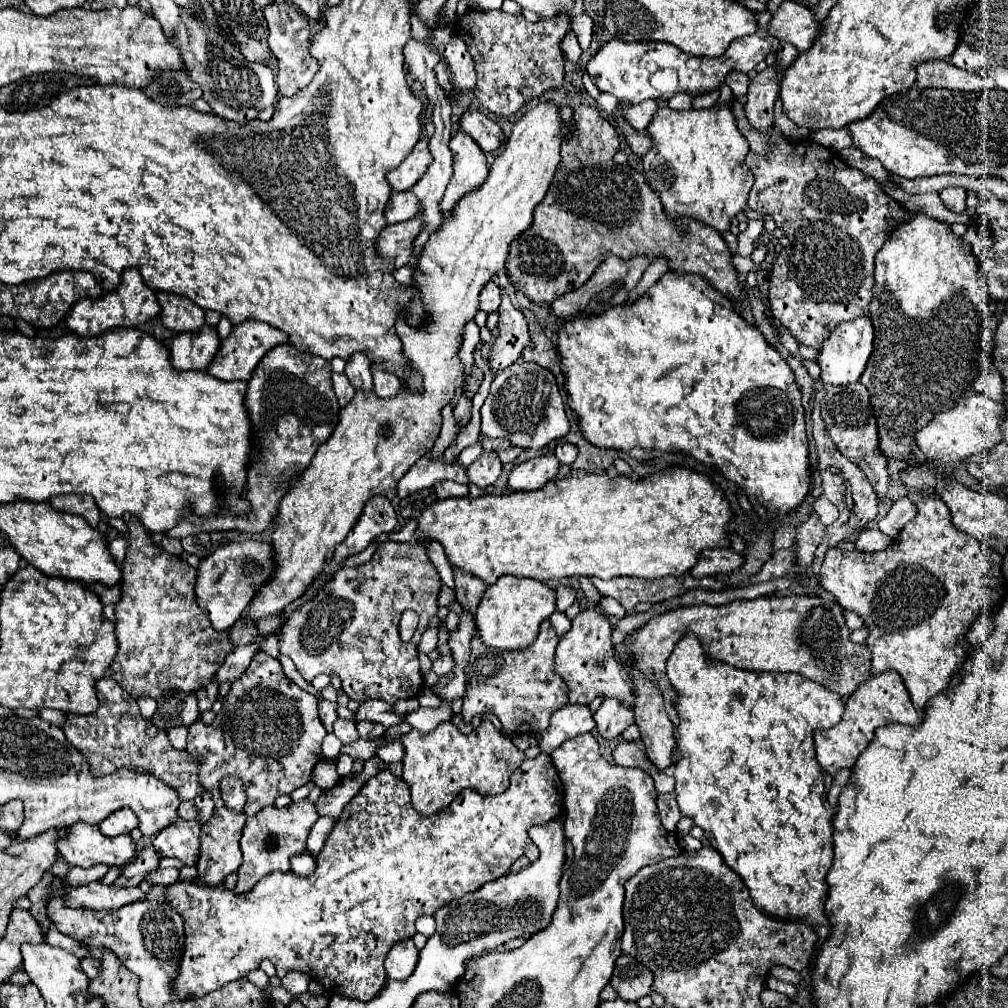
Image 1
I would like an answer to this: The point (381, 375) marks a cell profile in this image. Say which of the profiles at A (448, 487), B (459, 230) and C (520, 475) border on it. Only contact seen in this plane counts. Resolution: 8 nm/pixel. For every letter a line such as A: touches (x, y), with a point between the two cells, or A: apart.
A: apart
B: touches (388, 396)
C: apart

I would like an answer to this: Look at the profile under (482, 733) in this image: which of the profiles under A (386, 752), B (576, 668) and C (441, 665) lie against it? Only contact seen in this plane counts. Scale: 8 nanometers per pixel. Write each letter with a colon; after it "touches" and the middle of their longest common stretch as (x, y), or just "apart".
A: touches (403, 750)
B: apart
C: apart

